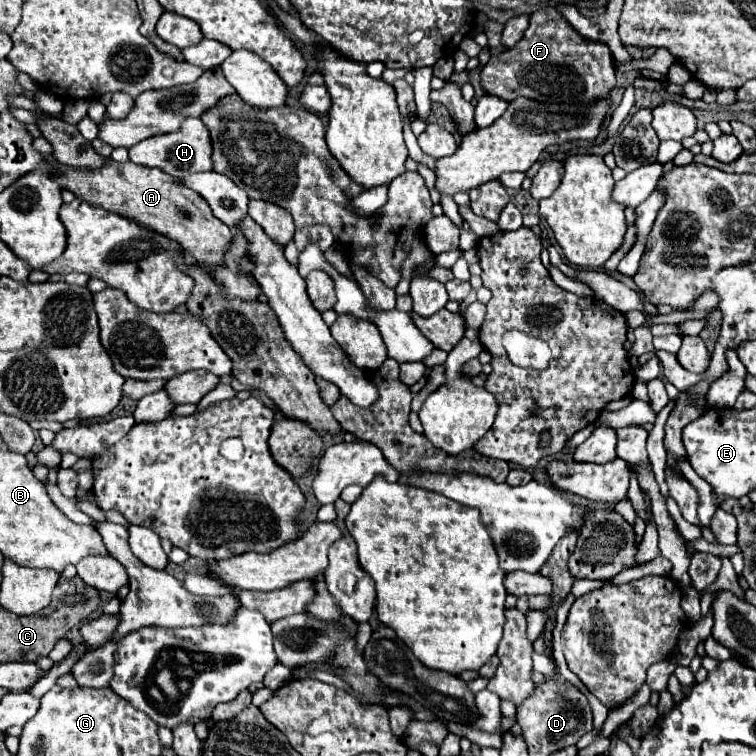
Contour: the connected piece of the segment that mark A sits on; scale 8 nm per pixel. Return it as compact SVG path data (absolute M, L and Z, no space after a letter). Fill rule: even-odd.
M111 158L99 168L69 168L59 164L57 170L59 172L55 172L55 176L51 174L51 178L55 178L61 188L71 190L77 198L85 198L85 202L93 206L133 218L155 232L167 234L177 240L197 262L223 262L223 254L229 248L233 232L219 218L215 218L207 202L203 202L203 198L199 198L199 194L191 188L183 186L179 178L131 160L115 162Z

